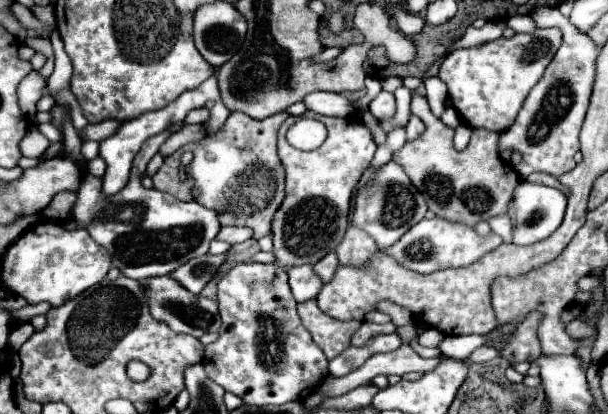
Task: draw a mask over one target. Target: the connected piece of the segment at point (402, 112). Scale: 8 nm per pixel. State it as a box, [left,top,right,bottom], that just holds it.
[382,85,411,131]

